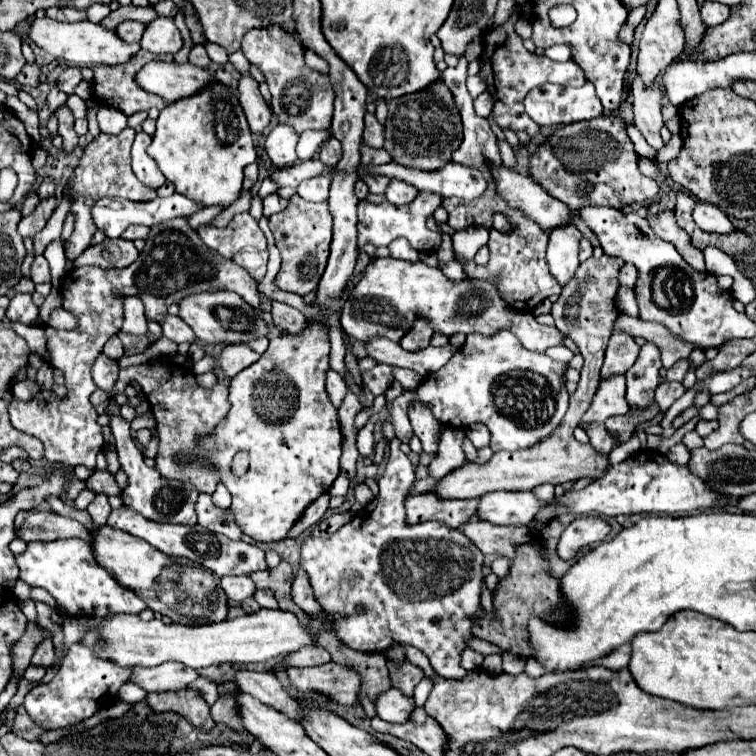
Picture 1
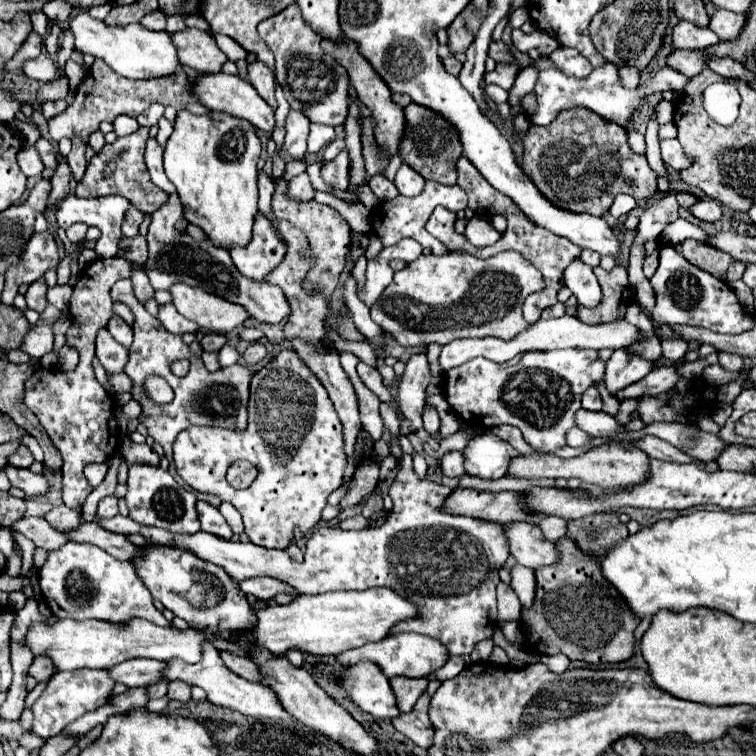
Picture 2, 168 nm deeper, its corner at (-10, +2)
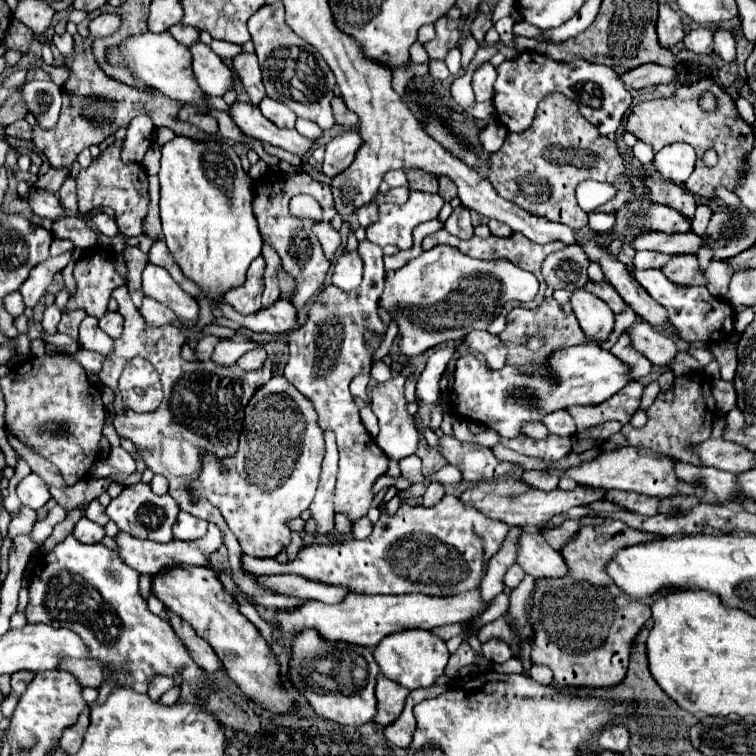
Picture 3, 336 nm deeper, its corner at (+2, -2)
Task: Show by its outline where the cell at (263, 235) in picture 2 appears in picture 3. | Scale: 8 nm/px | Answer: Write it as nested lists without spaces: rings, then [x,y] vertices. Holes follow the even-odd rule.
[[[260,255],[250,263],[246,281],[240,287],[232,287],[232,291],[228,291],[228,295],[224,295],[224,299],[236,311],[248,315],[248,313],[254,313],[262,307],[260,305],[262,291],[264,291],[264,259]]]

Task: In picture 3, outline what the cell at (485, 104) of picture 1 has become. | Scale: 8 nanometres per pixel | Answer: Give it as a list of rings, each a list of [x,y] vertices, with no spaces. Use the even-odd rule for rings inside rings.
[[[484,63],[476,69],[474,77],[472,77],[472,89],[476,95],[476,101],[488,101],[492,99],[492,83],[496,79],[496,71],[494,65]]]

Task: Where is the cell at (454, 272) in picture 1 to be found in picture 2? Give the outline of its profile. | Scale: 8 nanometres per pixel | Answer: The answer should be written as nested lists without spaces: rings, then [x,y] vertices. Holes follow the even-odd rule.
[[[426,181],[424,191],[422,191],[420,195],[416,195],[416,197],[398,195],[398,197],[394,197],[392,201],[384,201],[384,203],[376,205],[376,207],[374,207],[374,215],[372,215],[372,231],[380,237],[382,245],[394,245],[394,243],[398,243],[400,239],[410,237],[410,239],[416,239],[422,247],[428,247],[434,255],[444,255],[448,249],[446,249],[436,237],[432,237],[432,235],[424,229],[424,225],[426,225],[426,221],[430,219],[432,211],[434,211],[438,205],[442,205],[442,207],[446,207],[446,209],[450,209],[450,211],[460,211],[460,209],[464,209],[464,205],[466,205],[464,197],[466,197],[466,193],[464,193],[458,185],[446,187],[446,185],[440,185],[440,183]]]

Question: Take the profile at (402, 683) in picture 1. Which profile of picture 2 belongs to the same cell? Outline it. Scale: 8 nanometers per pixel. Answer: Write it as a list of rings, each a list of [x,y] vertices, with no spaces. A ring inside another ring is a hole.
[[[396,677],[390,679],[392,691],[396,695],[396,705],[400,709],[400,713],[408,713],[412,711],[416,699],[424,693],[428,679],[408,679],[408,677]]]

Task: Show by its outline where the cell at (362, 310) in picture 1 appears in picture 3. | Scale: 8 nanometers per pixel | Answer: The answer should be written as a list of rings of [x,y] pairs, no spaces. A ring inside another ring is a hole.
[[[436,245],[420,257],[410,259],[402,269],[386,273],[386,289],[378,307],[386,309],[398,323],[400,353],[416,357],[436,345],[460,341],[468,331],[488,329],[504,303],[510,301],[500,291],[516,291],[516,287],[538,287],[538,279],[508,263],[508,259],[476,261],[456,247]]]

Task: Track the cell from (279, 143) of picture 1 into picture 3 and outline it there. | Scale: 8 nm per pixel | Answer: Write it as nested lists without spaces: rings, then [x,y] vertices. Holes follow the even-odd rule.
[[[264,97],[264,101],[258,107],[260,107],[262,115],[266,115],[276,127],[292,129],[296,123],[296,113],[292,113],[288,107],[284,107],[284,103],[276,103],[276,101]]]

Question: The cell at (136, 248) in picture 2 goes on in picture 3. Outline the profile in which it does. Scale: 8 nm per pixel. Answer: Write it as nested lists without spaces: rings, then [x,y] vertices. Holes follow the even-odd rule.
[[[126,247],[122,255],[124,255],[124,261],[128,265],[128,291],[130,291],[130,297],[132,297],[134,305],[140,307],[140,303],[144,299],[140,273],[144,271],[144,267],[148,263],[148,255],[142,253],[138,247]]]

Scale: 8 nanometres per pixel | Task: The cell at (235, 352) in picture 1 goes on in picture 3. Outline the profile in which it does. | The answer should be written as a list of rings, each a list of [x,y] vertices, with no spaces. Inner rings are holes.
[[[252,349],[252,351],[248,351],[248,353],[244,353],[240,359],[238,359],[238,367],[242,367],[244,371],[252,371],[252,369],[258,369],[262,363],[264,363],[264,359],[268,357],[268,353],[264,351],[264,349]]]

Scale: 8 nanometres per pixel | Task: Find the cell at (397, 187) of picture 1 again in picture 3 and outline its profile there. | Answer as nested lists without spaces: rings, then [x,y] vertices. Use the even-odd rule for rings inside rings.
[[[392,169],[384,175],[384,181],[390,185],[390,187],[408,187],[408,179],[404,175],[404,171],[400,169]]]

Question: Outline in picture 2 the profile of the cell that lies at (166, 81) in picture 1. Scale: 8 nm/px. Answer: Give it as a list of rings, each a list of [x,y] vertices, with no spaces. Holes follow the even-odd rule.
[[[216,73],[216,75],[200,75],[198,83],[192,83],[190,87],[192,87],[192,93],[208,109],[222,111],[222,113],[234,115],[238,119],[246,119],[248,123],[252,123],[260,131],[266,131],[266,133],[274,131],[274,125],[276,125],[274,109],[268,103],[264,103],[264,99],[260,99],[256,89],[248,81],[244,81],[240,77],[234,77],[234,75],[226,75],[226,73]]]

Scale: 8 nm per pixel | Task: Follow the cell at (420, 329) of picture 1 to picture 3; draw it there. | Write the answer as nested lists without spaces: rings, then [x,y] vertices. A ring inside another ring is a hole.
[[[394,377],[390,381],[374,385],[370,391],[370,407],[380,423],[380,433],[376,437],[376,443],[390,459],[396,459],[396,461],[412,455],[418,445],[418,431],[414,427],[414,417],[406,411],[404,383],[406,383],[406,377]]]

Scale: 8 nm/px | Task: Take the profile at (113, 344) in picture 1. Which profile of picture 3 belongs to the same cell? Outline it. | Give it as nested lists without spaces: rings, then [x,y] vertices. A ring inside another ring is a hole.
[[[106,313],[100,319],[100,329],[106,335],[110,335],[112,339],[118,339],[120,337],[120,331],[122,331],[122,315],[120,313]]]

